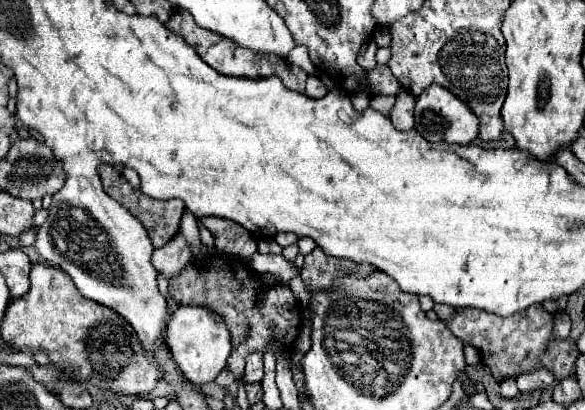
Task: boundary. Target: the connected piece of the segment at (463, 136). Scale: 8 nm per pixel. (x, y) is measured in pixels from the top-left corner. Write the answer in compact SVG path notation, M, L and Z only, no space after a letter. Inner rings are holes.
M431 85L431 87L427 87L427 91L423 91L423 95L417 97L417 105L415 105L415 129L419 131L419 135L423 135L431 143L447 141L447 143L471 145L477 139L479 121L471 113L471 109L461 99L451 95L445 87Z

